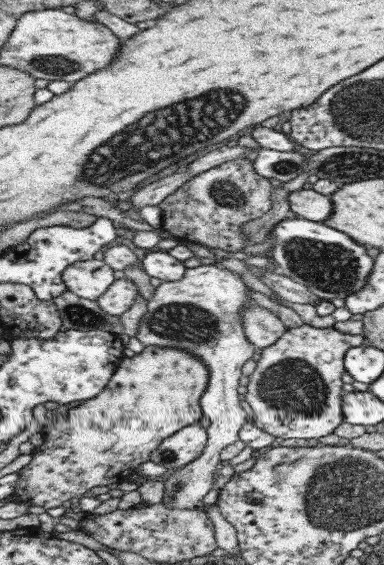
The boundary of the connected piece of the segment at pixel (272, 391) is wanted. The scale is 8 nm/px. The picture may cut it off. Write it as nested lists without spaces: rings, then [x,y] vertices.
[[[302,324],[299,327],[286,329],[271,345],[265,346],[261,348],[261,352],[259,353],[259,359],[257,359],[257,365],[255,365],[255,369],[253,369],[253,373],[247,377],[249,379],[249,383],[245,385],[245,389],[247,392],[244,394],[244,407],[248,411],[249,420],[252,425],[257,427],[257,429],[270,434],[273,438],[281,438],[281,439],[314,439],[317,440],[320,437],[324,437],[329,435],[335,431],[341,423],[343,423],[343,416],[341,415],[341,397],[343,397],[342,392],[342,382],[341,375],[343,375],[345,369],[343,368],[343,357],[345,352],[350,347],[361,346],[364,341],[364,337],[361,334],[358,335],[350,335],[341,333],[338,330],[335,330],[333,327],[324,327],[324,328],[316,328],[311,327],[305,324]]]

